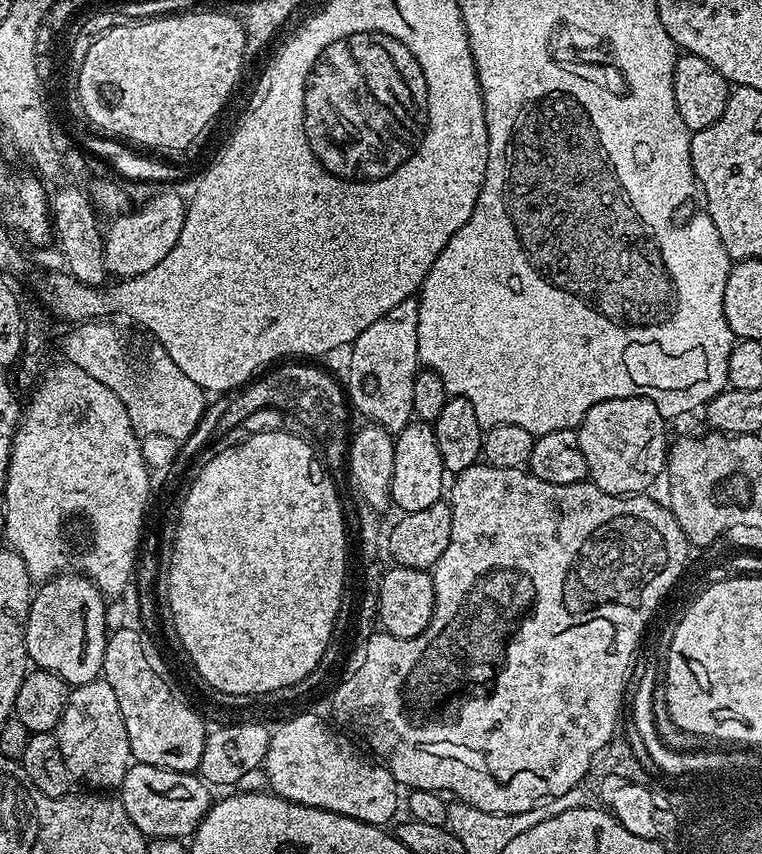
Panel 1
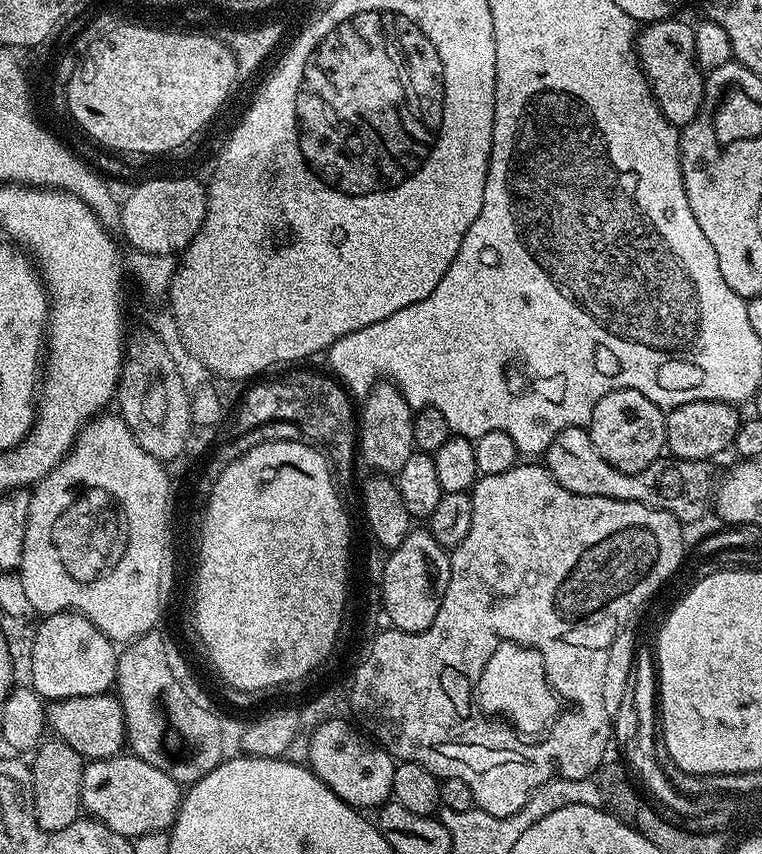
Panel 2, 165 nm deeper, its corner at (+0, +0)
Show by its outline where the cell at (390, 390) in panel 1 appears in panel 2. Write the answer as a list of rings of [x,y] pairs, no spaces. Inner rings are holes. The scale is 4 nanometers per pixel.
[[[378,382],[369,390],[367,396],[363,397],[361,407],[358,412],[358,456],[362,461],[372,467],[371,471],[376,474],[396,477],[402,470],[402,466],[406,466],[406,458],[410,458],[416,448],[414,442],[414,415],[413,408],[408,405],[406,398],[402,398],[400,391],[396,389],[395,384],[391,382]]]

